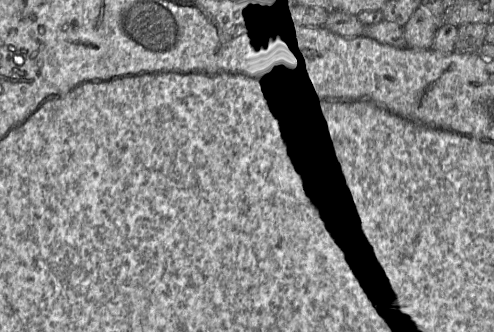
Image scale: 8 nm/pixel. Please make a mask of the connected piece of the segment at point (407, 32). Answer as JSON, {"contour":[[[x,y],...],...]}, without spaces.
{"contour":[[[419,6],[403,26],[406,46],[416,49],[431,48],[436,30],[433,18]]]}

